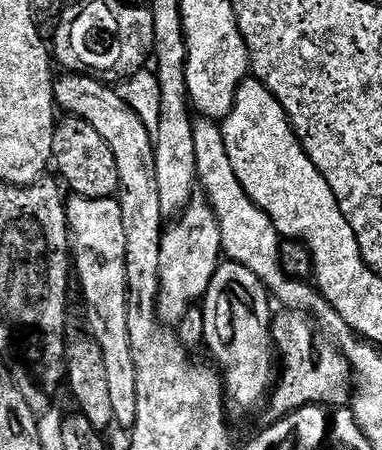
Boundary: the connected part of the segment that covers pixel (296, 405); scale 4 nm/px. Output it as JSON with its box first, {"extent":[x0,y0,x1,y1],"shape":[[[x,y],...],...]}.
{"extent":[266,312,354,420],"shape":[[[300,312],[280,313],[277,313],[272,320],[272,340],[279,361],[280,358],[284,361],[284,371],[282,371],[281,374],[279,371],[278,381],[275,383],[274,389],[271,391],[270,397],[266,402],[266,407],[268,406],[268,414],[270,416],[269,419],[279,420],[285,418],[288,414],[297,413],[304,406],[318,406],[321,404],[329,404],[328,402],[336,402],[332,404],[347,403],[350,398],[350,383],[354,378],[347,358],[336,348],[333,348],[333,350],[324,350],[316,358],[316,338],[312,335],[311,326],[313,323]]]}

